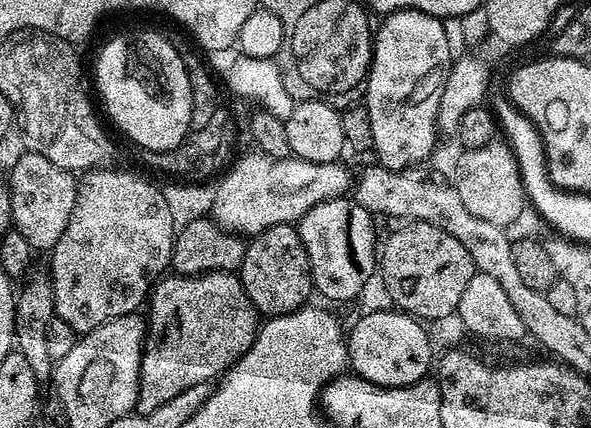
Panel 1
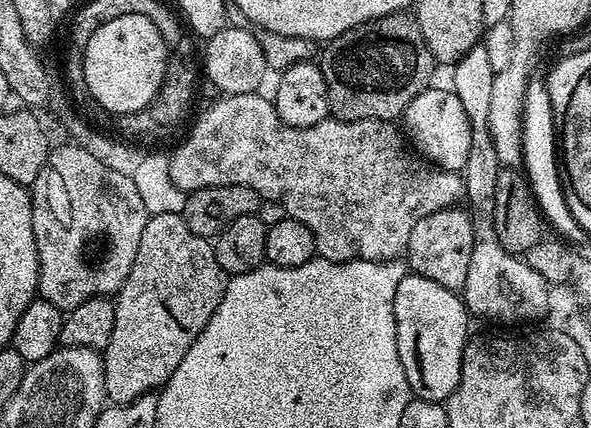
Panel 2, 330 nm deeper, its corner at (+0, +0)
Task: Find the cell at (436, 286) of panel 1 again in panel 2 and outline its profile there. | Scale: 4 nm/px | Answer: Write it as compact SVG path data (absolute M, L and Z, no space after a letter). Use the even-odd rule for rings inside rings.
M460 206L443 208L414 222L414 230L410 230L406 264L415 275L430 278L430 282L438 282L438 286L460 290L463 289L466 274L469 273L472 250L474 230L471 229L468 212Z

